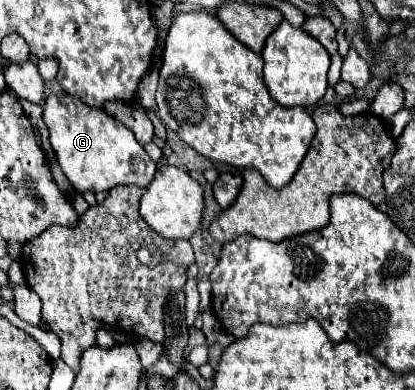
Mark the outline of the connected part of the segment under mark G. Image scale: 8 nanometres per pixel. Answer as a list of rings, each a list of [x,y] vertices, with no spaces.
[[[48,96],[46,104],[44,104],[44,124],[50,130],[50,144],[56,152],[58,164],[62,168],[62,172],[66,174],[66,178],[72,182],[72,186],[84,194],[88,190],[92,192],[108,192],[110,188],[118,186],[118,184],[136,184],[136,186],[148,186],[148,182],[152,180],[154,172],[156,172],[156,162],[144,152],[144,148],[136,142],[134,134],[120,124],[116,118],[108,116],[104,110],[100,108],[90,108],[86,104],[82,104],[78,98],[74,96]]]

